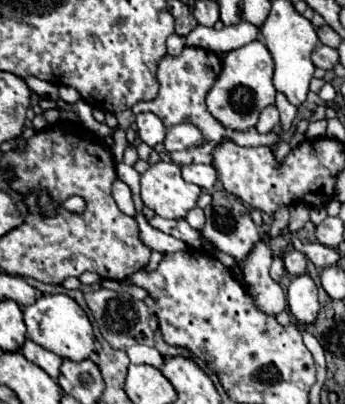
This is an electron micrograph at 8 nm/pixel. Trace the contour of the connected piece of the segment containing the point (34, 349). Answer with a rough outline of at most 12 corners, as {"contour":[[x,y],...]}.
{"contour":[[24,341],[20,351],[28,361],[58,377],[60,359],[38,343]]}

